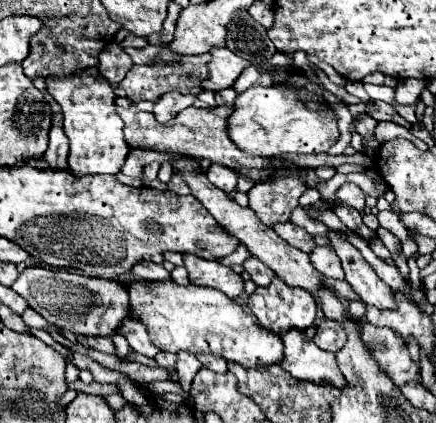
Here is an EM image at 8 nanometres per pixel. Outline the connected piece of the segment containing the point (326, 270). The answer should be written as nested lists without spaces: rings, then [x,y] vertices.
[[[315,246],[313,252],[309,254],[311,264],[325,276],[329,278],[343,278],[343,268],[339,258],[335,256],[335,250],[331,246]]]

